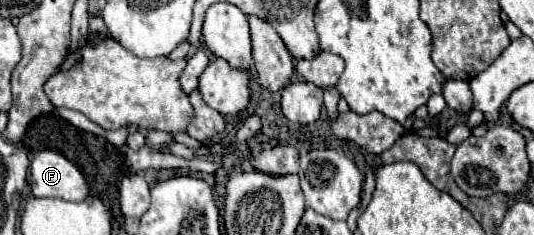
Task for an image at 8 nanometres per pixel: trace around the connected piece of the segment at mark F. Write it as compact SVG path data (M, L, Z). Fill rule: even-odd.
M42 150L30 164L30 190L36 198L62 198L82 202L88 196L88 184L82 172L60 152Z

